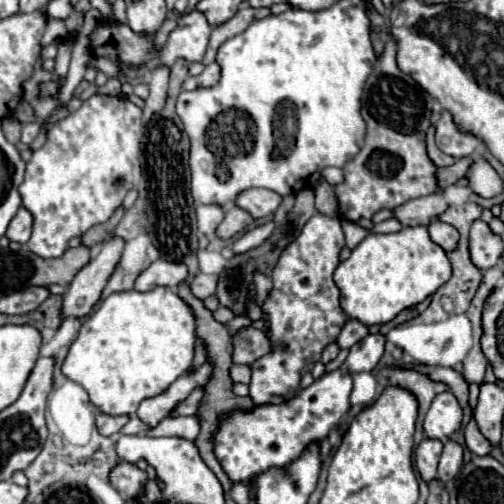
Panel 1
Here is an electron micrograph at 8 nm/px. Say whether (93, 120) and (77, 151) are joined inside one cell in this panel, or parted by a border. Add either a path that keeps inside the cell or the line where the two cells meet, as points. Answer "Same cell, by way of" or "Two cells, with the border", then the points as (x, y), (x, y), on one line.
Same cell, by way of (94, 144)

